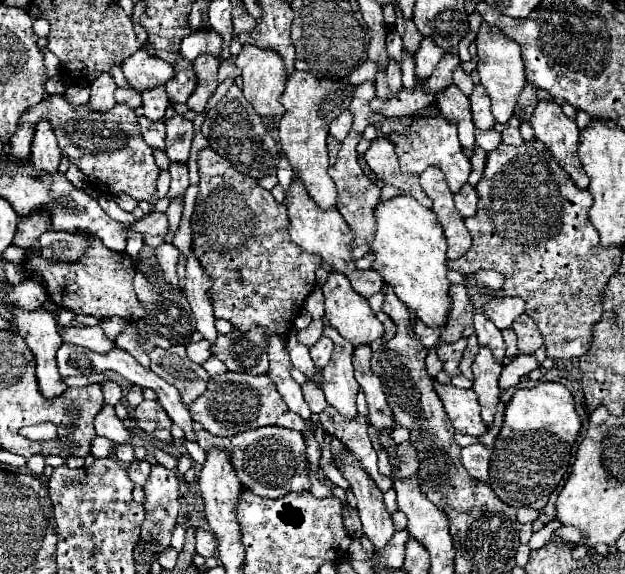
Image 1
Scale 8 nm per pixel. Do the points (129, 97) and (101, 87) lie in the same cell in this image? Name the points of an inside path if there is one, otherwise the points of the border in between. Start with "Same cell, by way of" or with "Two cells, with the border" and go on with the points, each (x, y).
Two cells, with the border (117, 104), (115, 91), (118, 88)

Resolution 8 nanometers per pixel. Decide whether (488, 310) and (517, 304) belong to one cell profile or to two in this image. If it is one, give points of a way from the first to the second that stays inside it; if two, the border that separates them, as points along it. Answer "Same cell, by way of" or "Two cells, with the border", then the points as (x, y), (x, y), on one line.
Same cell, by way of (502, 308)

